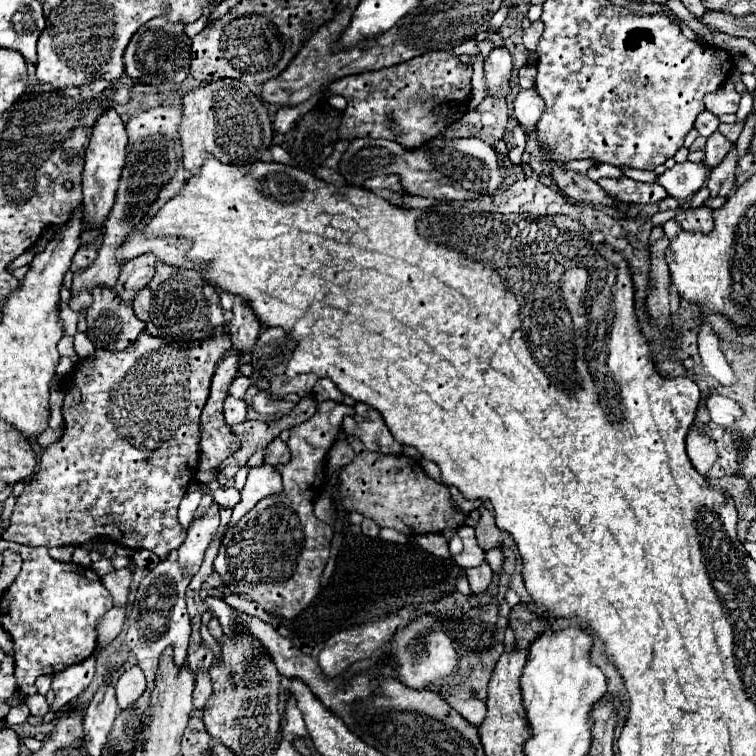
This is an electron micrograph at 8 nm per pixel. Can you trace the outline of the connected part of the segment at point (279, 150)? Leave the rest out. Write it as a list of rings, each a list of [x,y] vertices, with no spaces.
[[[273,145],[270,147],[270,152],[272,154],[273,160],[278,163],[294,165],[290,154],[286,152],[280,145]]]

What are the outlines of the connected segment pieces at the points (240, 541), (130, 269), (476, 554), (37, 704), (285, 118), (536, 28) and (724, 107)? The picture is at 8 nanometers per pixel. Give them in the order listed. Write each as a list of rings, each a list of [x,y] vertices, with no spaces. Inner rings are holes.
[[[328,400],[318,404],[318,410],[310,420],[290,428],[290,438],[286,442],[290,462],[274,466],[282,476],[284,490],[276,496],[262,498],[236,526],[228,528],[214,560],[214,572],[218,572],[230,594],[250,598],[268,614],[286,620],[296,618],[318,594],[334,530],[320,522],[312,512],[316,496],[312,484],[316,484],[316,476],[322,472],[324,456],[338,436],[342,418],[352,410],[354,408],[344,402]],[[301,430],[306,430],[306,434],[301,434]]]
[[[142,254],[122,266],[114,292],[122,298],[124,304],[132,304],[136,294],[148,286],[154,276],[154,266],[156,260],[150,254]]]
[[[462,526],[460,528],[460,538],[464,542],[464,550],[460,554],[452,554],[452,560],[462,566],[462,568],[474,568],[486,562],[486,554],[484,550],[476,544],[476,536],[474,536],[474,528]]]
[[[40,694],[28,696],[28,698],[26,698],[26,706],[30,708],[32,716],[36,716],[36,718],[44,718],[46,712],[48,712],[48,702],[46,702],[46,698],[40,696]]]
[[[280,108],[276,112],[276,116],[274,116],[274,122],[272,122],[274,132],[276,134],[286,134],[296,124],[296,120],[300,116],[302,116],[302,110],[300,108]]]
[[[540,20],[532,22],[532,26],[528,30],[524,30],[524,46],[528,52],[536,52],[538,42],[542,38],[542,32],[544,32],[544,24]]]
[[[726,80],[726,84],[722,84],[716,92],[704,96],[706,110],[716,116],[734,114],[738,110],[738,102],[740,102],[740,94],[736,92],[736,88],[730,80]]]

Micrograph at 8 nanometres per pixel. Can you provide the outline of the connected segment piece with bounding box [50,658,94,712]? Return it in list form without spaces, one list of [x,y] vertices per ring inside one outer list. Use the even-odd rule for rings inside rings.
[[[88,658],[82,664],[70,666],[58,674],[52,676],[52,690],[56,692],[56,697],[51,705],[51,711],[56,712],[68,704],[74,702],[80,692],[84,692],[88,688],[88,684],[94,678],[94,662]]]

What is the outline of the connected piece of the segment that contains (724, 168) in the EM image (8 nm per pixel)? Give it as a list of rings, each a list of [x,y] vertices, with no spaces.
[[[736,146],[730,150],[730,154],[724,158],[722,164],[718,164],[708,178],[708,190],[710,198],[714,196],[728,196],[734,186],[734,172],[736,172]]]

